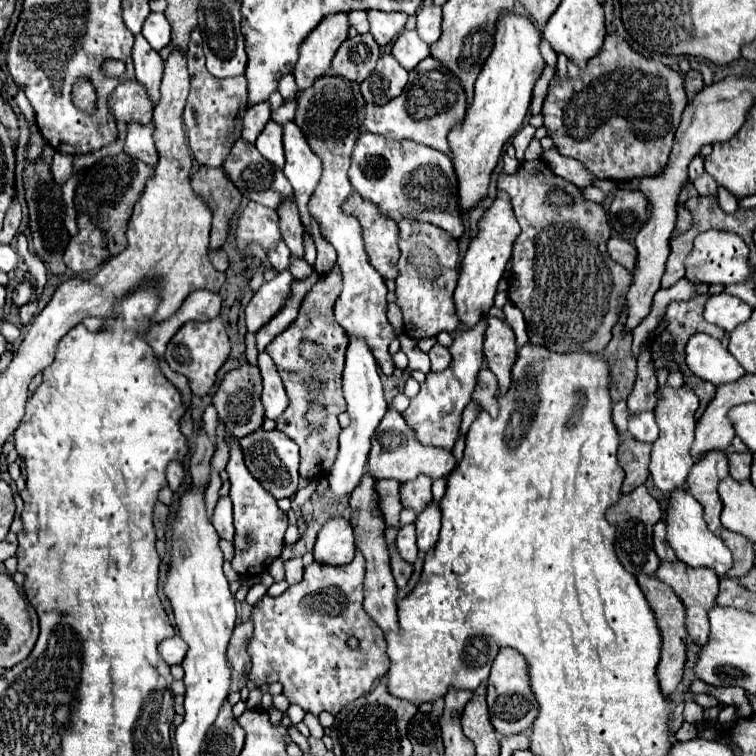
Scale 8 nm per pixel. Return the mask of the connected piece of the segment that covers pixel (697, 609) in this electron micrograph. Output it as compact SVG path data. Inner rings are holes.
M662 562L660 568L656 570L658 580L664 580L676 594L682 598L686 606L686 628L690 638L694 640L696 646L704 646L710 636L710 622L708 622L708 610L716 606L716 596L718 596L718 576L714 570L708 568L690 568L684 566L684 562Z

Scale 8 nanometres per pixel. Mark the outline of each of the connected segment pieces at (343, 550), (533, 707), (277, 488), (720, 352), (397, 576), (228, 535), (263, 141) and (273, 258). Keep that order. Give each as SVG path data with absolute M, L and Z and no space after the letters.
M334 516L328 518L314 546L314 560L318 564L340 566L348 564L354 558L354 528L348 520Z
M502 648L492 664L492 672L488 678L488 708L490 708L492 726L500 736L526 732L538 714L538 702L528 682L526 660L514 648Z
M256 430L254 434L248 434L240 440L242 448L244 448L244 460L248 470L252 472L252 476L264 486L264 490L268 490L276 500L280 498L292 498L298 490L298 482L300 482L300 472L298 472L298 446L280 430Z
M694 334L686 344L686 364L694 376L712 382L714 386L736 382L746 370L738 360L712 336Z
M394 544L390 548L390 566L392 566L392 576L396 580L396 586L402 590L408 584L410 576L412 576L412 566L400 558L400 554L398 554Z
M228 496L218 500L212 524L214 524L214 528L216 528L220 538L224 538L228 542L234 542L234 534L236 532L234 532L234 524L232 524L232 502L230 502Z
M274 120L266 124L266 128L260 132L256 138L256 148L258 152L272 162L276 168L284 166L284 148L282 148L282 128Z
M280 242L276 248L272 248L272 250L268 252L268 260L270 260L272 266L276 268L276 272L288 270L288 268L290 268L290 258L292 258L292 254L290 254L290 250L286 248L284 242Z

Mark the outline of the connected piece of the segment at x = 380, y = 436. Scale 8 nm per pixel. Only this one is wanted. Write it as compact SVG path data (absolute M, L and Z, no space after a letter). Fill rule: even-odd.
M388 410L384 420L380 422L380 426L374 430L372 436L372 450L368 454L368 462L366 462L366 472L372 474L376 480L384 480L384 478L394 478L398 482L408 482L414 480L420 472L430 476L432 480L442 478L446 474L450 474L456 466L456 460L450 452L442 450L442 448L428 448L422 446L414 440L412 430L406 426L404 418L396 412L396 410Z

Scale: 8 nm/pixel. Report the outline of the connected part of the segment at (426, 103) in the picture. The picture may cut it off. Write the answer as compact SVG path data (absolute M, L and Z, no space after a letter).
M426 58L410 72L410 80L398 98L390 100L384 106L374 104L366 106L364 124L372 134L380 134L392 140L412 140L450 156L452 152L446 136L454 126L464 122L464 116L466 116L466 94L458 78L454 78L436 60Z

